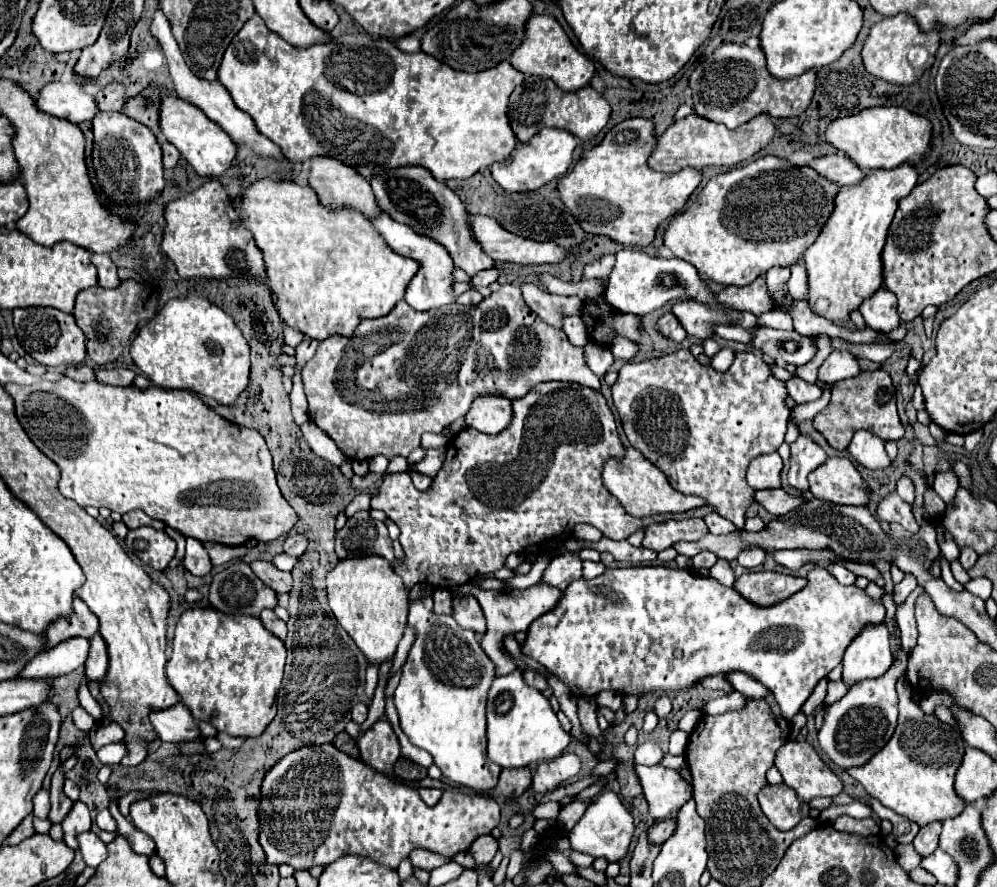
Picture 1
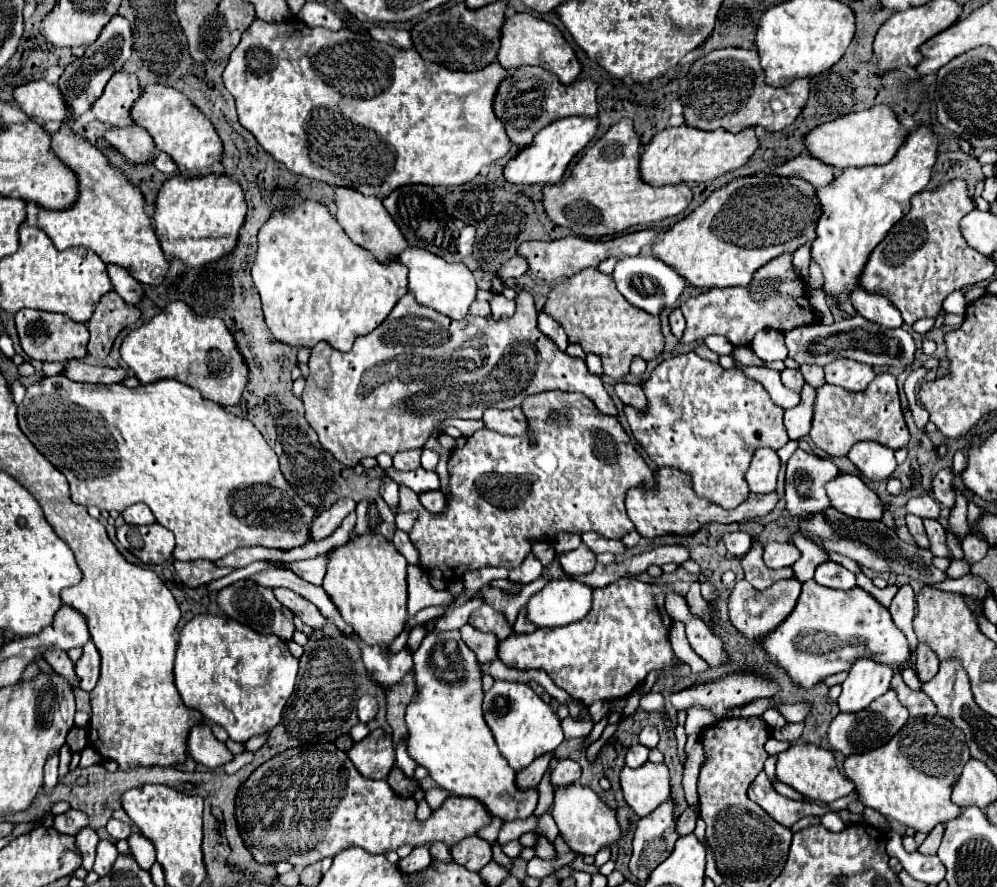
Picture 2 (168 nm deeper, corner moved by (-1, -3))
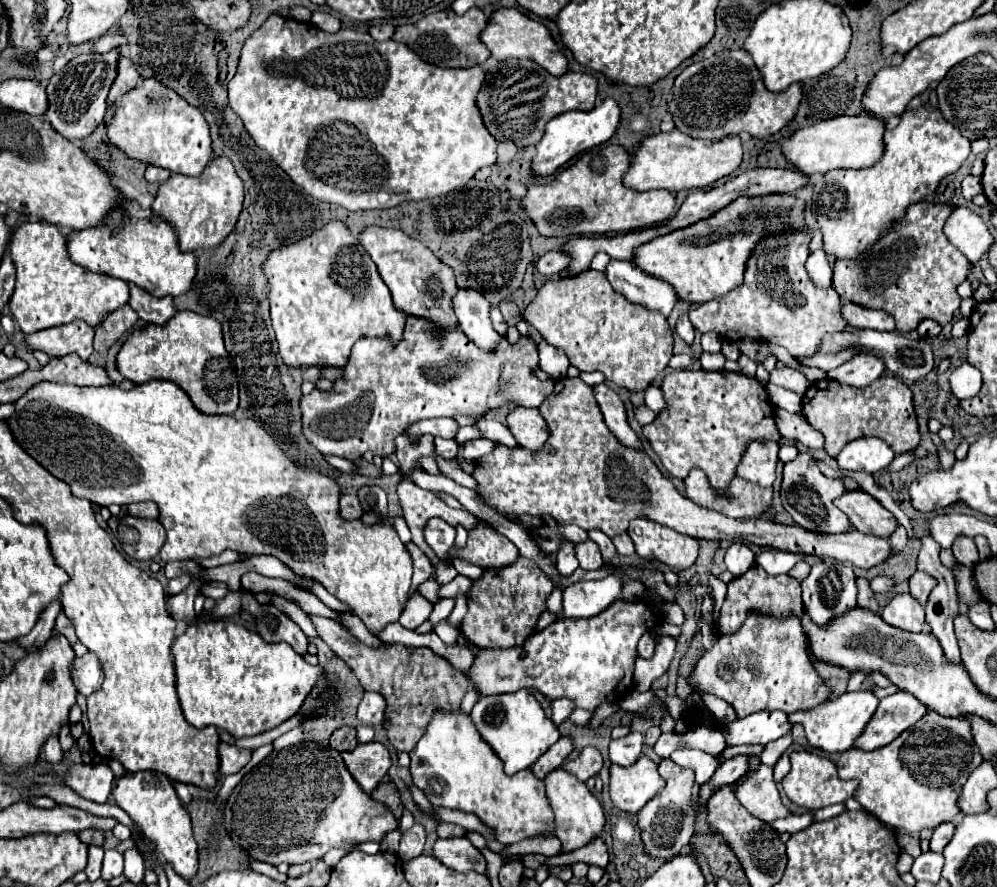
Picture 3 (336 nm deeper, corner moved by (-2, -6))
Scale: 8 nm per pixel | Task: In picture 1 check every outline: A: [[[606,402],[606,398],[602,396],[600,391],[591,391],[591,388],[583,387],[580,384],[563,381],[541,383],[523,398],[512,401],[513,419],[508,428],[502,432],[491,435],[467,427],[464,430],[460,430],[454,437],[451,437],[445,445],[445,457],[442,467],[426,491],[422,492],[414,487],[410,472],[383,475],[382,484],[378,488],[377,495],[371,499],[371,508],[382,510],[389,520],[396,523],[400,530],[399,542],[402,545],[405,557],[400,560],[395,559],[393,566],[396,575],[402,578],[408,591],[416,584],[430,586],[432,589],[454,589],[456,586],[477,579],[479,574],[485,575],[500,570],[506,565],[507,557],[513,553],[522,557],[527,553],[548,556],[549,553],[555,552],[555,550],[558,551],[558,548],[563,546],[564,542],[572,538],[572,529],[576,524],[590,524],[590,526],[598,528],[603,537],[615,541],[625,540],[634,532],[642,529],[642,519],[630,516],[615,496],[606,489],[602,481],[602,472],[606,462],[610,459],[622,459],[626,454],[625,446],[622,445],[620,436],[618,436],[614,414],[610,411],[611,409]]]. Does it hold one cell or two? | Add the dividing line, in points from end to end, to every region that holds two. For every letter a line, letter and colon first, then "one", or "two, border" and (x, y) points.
A: one

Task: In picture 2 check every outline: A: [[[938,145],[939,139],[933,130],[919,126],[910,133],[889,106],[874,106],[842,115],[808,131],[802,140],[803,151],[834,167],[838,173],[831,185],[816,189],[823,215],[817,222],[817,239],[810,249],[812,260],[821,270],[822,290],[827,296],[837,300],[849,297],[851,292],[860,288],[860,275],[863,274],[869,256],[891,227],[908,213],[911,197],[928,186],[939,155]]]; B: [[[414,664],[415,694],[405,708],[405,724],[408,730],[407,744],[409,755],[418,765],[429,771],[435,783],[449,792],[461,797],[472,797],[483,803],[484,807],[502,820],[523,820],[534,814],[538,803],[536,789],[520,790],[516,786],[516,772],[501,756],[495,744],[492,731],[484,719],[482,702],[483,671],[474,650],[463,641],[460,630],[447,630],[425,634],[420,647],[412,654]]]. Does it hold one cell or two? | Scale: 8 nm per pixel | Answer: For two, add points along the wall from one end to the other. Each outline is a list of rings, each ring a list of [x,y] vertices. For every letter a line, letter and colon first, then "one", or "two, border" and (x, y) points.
A: two, border (909, 132), (903, 143), (884, 164), (849, 167), (838, 173)
B: one

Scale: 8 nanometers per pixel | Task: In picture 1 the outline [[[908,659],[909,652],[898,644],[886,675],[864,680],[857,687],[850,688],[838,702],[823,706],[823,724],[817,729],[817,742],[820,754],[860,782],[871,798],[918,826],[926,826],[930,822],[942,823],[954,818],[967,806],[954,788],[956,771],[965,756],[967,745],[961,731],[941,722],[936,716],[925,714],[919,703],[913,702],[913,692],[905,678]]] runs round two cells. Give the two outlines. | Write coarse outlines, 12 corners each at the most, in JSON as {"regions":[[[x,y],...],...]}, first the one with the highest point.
{"regions":[[[886,675],[823,706],[818,750],[841,770],[863,766],[894,735],[896,683]],[[905,676],[894,735],[846,772],[918,826],[954,818],[961,731]]]}

